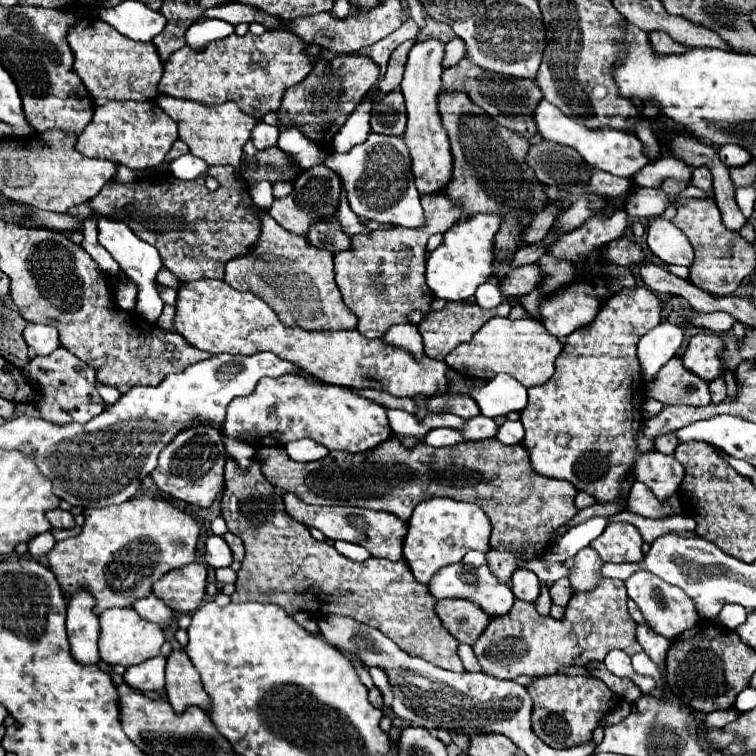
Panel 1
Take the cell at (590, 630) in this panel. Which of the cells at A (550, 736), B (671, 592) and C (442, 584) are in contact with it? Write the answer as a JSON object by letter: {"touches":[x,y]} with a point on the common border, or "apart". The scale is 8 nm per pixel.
{"A":{"touches":[544,675]},"B":{"touches":[626,590]},"C":{"touches":[505,613]}}

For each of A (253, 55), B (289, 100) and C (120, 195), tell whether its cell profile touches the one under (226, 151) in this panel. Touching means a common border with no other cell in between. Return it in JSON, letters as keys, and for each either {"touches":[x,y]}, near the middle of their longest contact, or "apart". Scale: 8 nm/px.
{"A":{"touches":[211,105]},"B":"apart","C":{"touches":[227,165]}}

